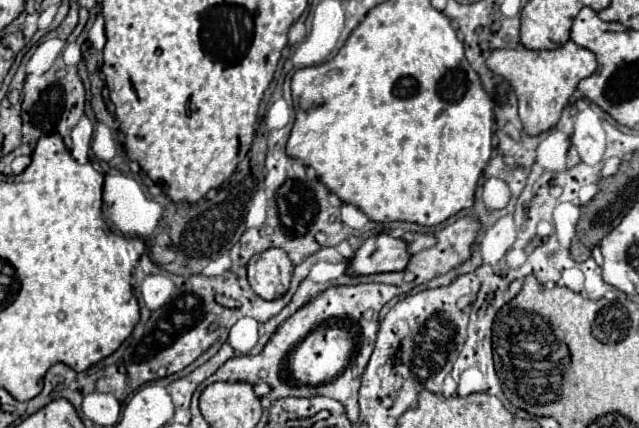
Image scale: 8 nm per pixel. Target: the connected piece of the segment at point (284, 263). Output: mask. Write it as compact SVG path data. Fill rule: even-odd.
M269 248L249 260L247 276L257 296L263 300L277 300L289 290L293 264L281 248Z

